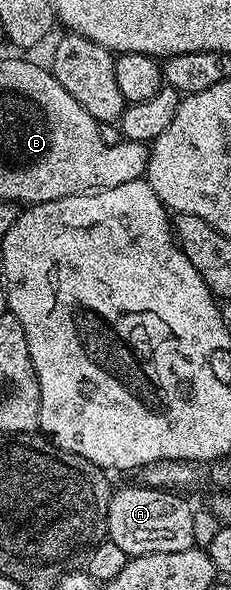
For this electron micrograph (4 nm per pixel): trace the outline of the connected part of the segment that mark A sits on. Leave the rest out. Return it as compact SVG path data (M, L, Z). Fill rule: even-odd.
M140 483L126 489L114 488L107 511L107 537L124 551L126 558L187 551L194 548L194 506L184 501L182 494L167 489L147 489Z

